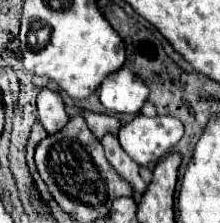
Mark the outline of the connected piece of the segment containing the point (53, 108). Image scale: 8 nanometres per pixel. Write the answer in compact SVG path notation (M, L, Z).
M44 88L38 94L38 120L48 134L56 134L66 126L68 114L64 110L64 102L58 92Z

